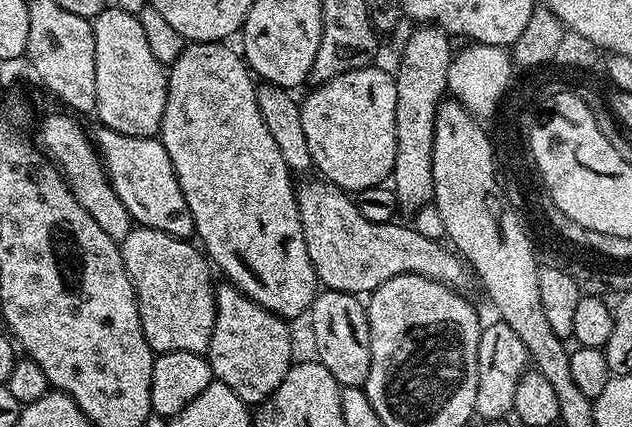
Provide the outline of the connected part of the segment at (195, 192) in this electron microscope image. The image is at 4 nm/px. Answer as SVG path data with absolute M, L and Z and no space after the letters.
M191 42L184 47L183 53L170 64L167 72L167 101L165 102L161 139L173 162L173 170L177 174L181 194L185 194L185 202L189 202L189 214L193 214L193 222L195 223L194 235L199 236L198 243L208 261L218 271L220 268L227 275L224 277L244 292L250 300L257 302L275 316L292 318L291 316L299 316L302 312L304 315L310 309L317 295L317 281L309 258L309 250L305 250L305 234L301 230L299 207L295 201L297 188L294 183L291 185L293 173L287 167L285 158L281 158L281 150L277 150L277 142L273 142L273 134L269 134L268 128L265 127L265 118L261 118L261 110L257 106L257 94L255 93L257 84L253 79L251 69L247 67L242 55L236 49L234 52L233 49L227 47L231 46L223 42L214 44Z

